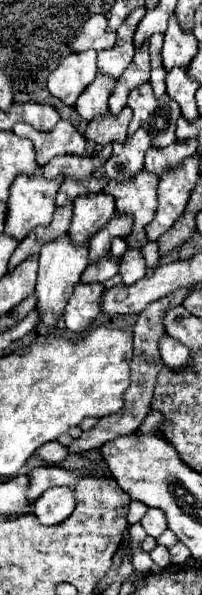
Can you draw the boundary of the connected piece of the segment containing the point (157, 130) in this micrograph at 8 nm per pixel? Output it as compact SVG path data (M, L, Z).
M143 83L131 91L127 105L133 109L129 135L133 135L137 129L147 129L155 147L167 147L175 141L175 123L181 111L173 99L167 99L167 93L155 99L151 85Z

